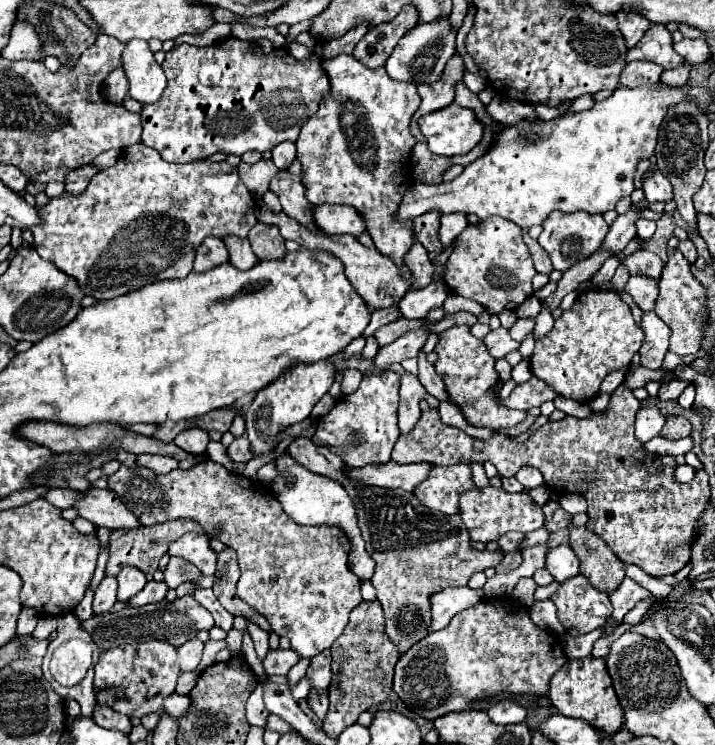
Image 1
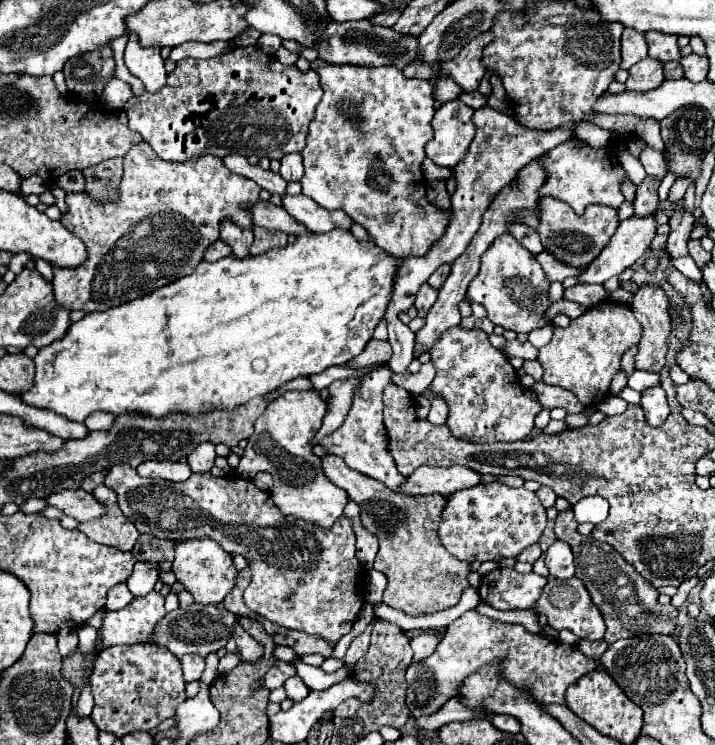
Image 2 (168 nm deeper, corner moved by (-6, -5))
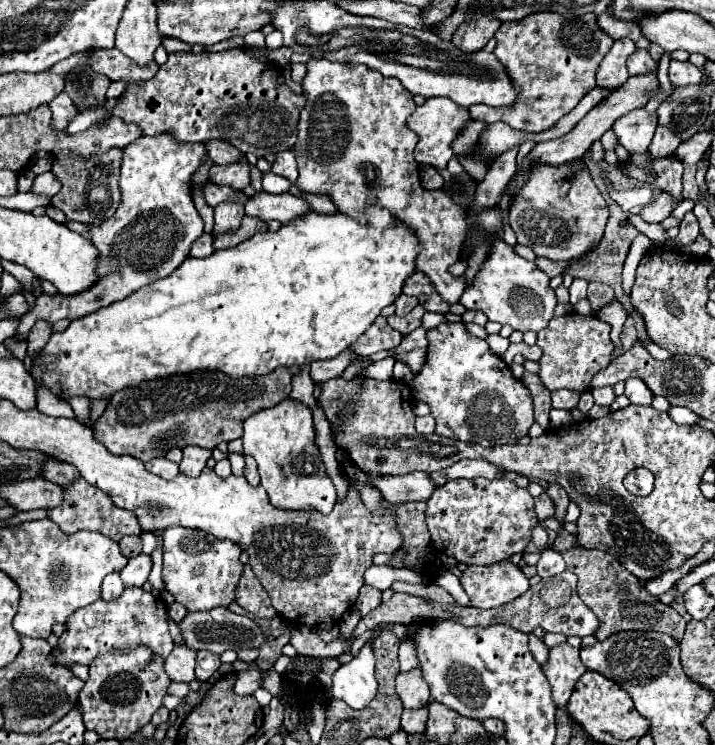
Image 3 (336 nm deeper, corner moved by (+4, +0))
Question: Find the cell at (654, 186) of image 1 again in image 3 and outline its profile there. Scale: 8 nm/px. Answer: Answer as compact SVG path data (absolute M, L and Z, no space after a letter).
M645 108L631 110L629 114L613 122L613 132L617 140L631 152L647 152L653 132L657 128L657 112L649 114Z

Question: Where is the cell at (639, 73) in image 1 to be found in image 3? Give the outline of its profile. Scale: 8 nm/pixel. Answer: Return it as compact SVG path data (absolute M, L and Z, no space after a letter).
M635 50L635 52L629 56L629 60L627 60L627 68L629 68L629 74L631 74L631 76L647 74L647 72L651 72L655 66L657 66L657 62L649 56L647 50Z

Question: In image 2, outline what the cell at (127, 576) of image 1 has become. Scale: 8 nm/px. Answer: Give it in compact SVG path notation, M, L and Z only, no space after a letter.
M137 561L135 567L133 567L133 573L131 573L129 579L127 579L129 591L131 591L135 597L143 597L143 595L147 595L147 593L153 589L157 577L159 577L159 573L157 573L157 569L155 569L151 563Z

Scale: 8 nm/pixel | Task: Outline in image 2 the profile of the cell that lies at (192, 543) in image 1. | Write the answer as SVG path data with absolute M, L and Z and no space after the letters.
M187 539L177 543L175 547L175 561L173 561L173 573L177 575L177 581L195 597L197 603L205 605L217 605L223 601L223 597L231 591L237 571L231 563L231 555L225 553L217 541L213 539Z

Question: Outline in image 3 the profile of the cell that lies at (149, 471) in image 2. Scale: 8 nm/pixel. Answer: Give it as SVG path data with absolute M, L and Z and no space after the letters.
M155 458L155 460L147 462L145 468L151 474L155 474L155 476L159 476L163 480L173 480L179 474L179 466L175 462L169 462L167 458Z

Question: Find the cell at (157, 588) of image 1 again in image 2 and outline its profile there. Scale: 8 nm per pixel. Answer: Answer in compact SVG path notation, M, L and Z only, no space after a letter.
M151 591L143 599L135 597L127 607L119 611L107 611L101 635L103 647L111 645L135 645L151 639L155 623L163 617L163 595L159 591Z

